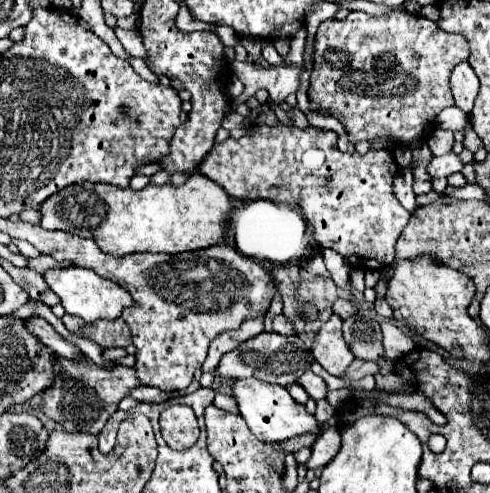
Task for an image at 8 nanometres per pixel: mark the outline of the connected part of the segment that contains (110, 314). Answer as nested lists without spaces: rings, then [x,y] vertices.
[[[65,268],[65,270],[49,270],[45,272],[45,282],[57,296],[61,298],[61,304],[67,314],[81,316],[85,322],[95,322],[99,318],[115,320],[121,316],[121,312],[135,304],[135,300],[129,296],[129,292],[119,286],[113,280],[107,280],[93,270],[87,268]]]

